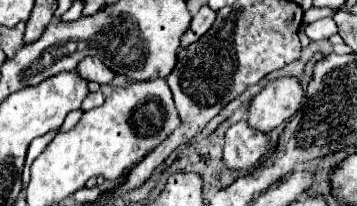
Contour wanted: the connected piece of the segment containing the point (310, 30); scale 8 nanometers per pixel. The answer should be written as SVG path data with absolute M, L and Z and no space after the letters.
M322 18L316 20L312 24L306 26L306 34L310 40L322 40L322 38L330 38L334 34L338 34L338 26L334 22L334 18Z

